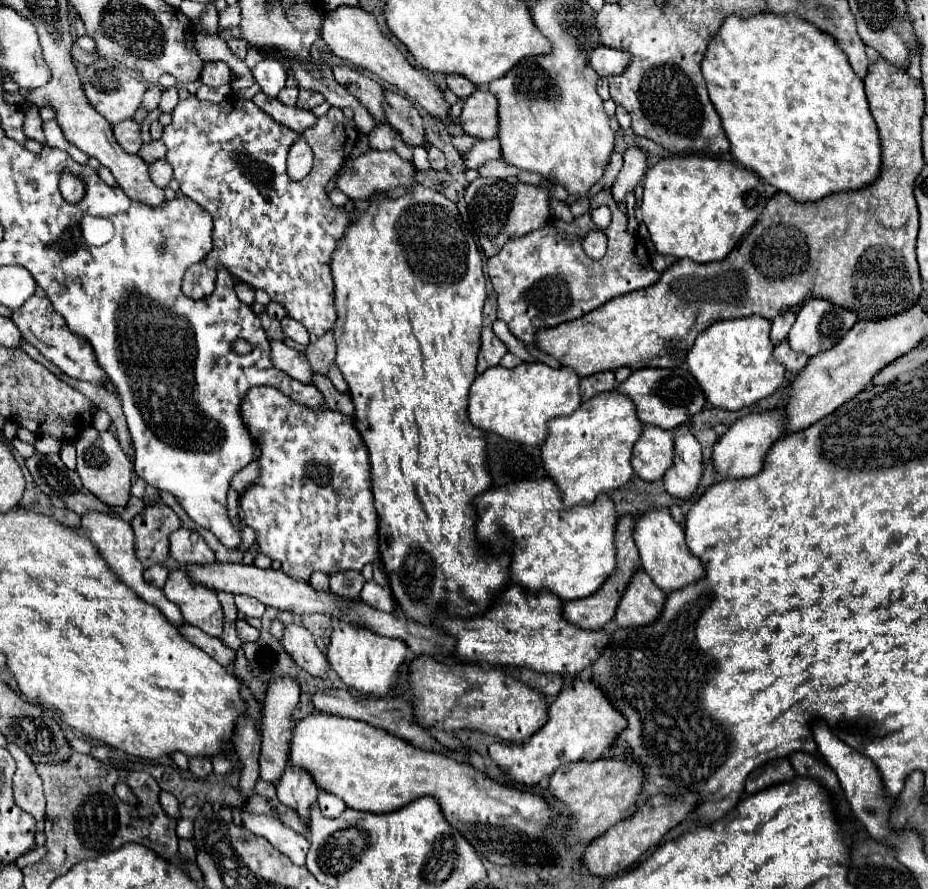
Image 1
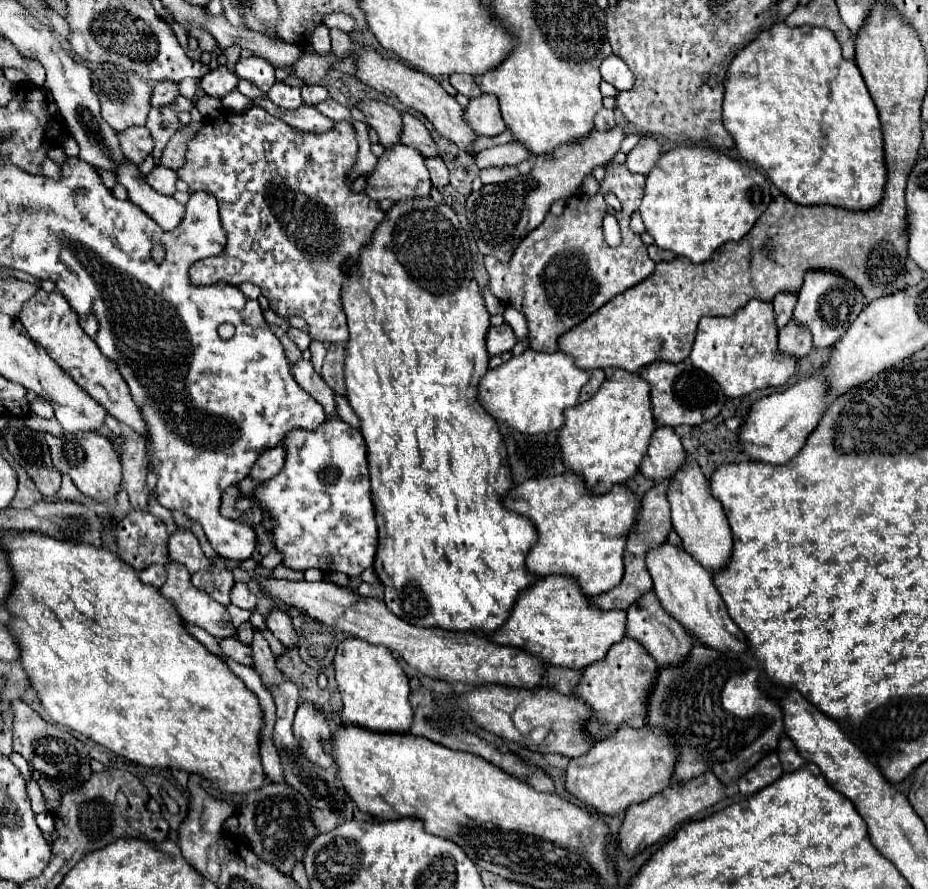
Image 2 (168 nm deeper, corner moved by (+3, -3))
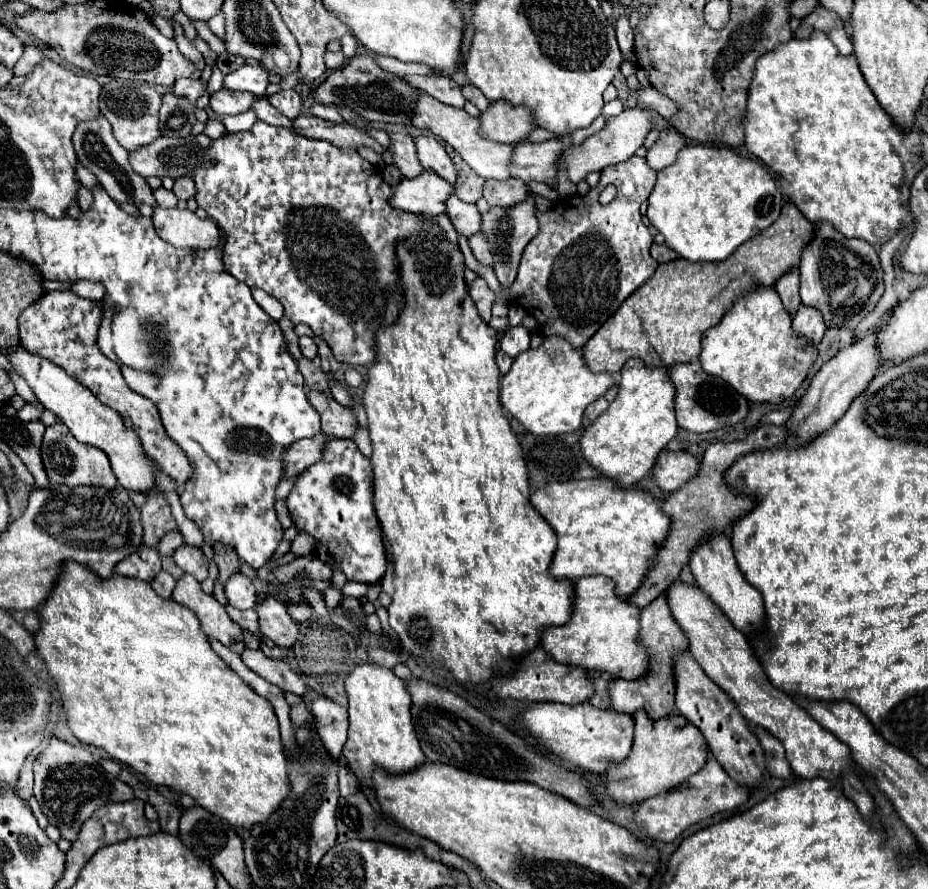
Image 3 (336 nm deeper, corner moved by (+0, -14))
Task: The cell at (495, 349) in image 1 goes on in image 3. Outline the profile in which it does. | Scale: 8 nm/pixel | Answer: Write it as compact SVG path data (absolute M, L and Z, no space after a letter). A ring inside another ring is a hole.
M516 325L516 327L510 327L504 337L500 339L500 351L506 353L508 357L518 357L522 351L526 351L530 347L530 333L522 327L522 325Z

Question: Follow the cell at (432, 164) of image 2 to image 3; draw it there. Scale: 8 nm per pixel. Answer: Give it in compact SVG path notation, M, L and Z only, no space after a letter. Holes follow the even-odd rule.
M450 195L446 199L446 213L458 233L470 237L480 231L480 213L476 205L468 205L460 201L456 195Z

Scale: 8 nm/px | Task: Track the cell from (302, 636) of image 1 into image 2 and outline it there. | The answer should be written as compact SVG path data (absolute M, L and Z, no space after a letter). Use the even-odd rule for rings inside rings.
M271 610L265 616L265 624L273 632L273 636L279 638L287 648L297 648L297 632L285 610Z

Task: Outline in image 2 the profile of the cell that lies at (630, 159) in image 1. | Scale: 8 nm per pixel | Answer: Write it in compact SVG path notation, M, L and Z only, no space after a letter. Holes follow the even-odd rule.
M643 136L641 142L627 154L627 168L635 174L647 174L659 160L663 152L661 140L653 136Z

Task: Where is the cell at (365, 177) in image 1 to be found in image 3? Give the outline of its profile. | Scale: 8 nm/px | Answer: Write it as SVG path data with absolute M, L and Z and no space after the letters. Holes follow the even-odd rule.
M426 169L418 177L406 179L394 187L388 203L392 207L408 211L408 213L424 213L424 215L440 215L446 211L444 201L454 191L454 187L438 177L434 171Z

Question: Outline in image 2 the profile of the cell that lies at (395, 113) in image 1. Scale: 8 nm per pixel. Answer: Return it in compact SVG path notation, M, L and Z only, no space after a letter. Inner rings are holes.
M403 114L403 132L401 132L401 144L417 148L423 156L439 156L439 150L425 128L425 124L415 118L413 114Z

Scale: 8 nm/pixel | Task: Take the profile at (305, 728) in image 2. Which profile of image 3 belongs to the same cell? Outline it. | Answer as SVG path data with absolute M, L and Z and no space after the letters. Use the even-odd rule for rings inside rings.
M320 695L318 699L314 699L310 711L314 717L314 725L316 725L316 733L320 737L320 743L324 745L330 759L338 761L342 747L346 743L346 731L348 731L346 709L336 705L328 697Z

